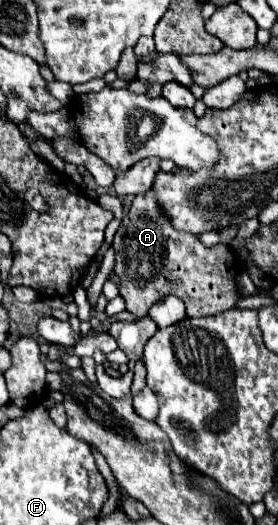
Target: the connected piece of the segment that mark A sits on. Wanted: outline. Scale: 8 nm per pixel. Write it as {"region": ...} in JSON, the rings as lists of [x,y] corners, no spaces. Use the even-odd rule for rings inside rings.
{"region":[[[154,190],[134,198],[130,212],[122,218],[114,236],[112,248],[116,252],[114,274],[120,278],[120,296],[126,310],[136,318],[144,318],[150,306],[168,294],[178,296],[186,304],[186,314],[190,318],[224,312],[234,308],[241,298],[232,274],[232,270],[241,270],[241,264],[234,258],[233,250],[224,244],[206,248],[198,242],[198,236],[174,230],[170,220],[162,216],[162,210],[154,200]],[[226,265],[235,266],[232,269]]]}

